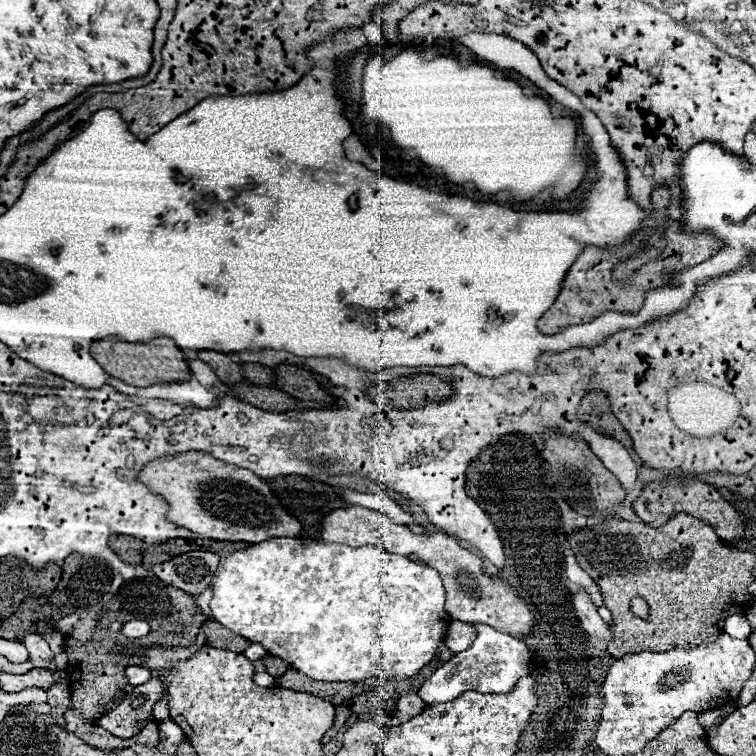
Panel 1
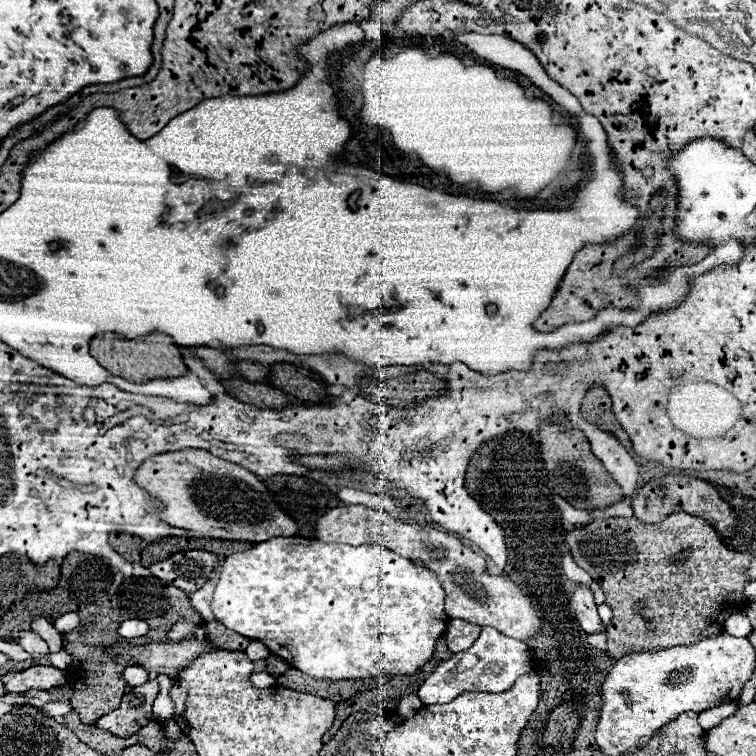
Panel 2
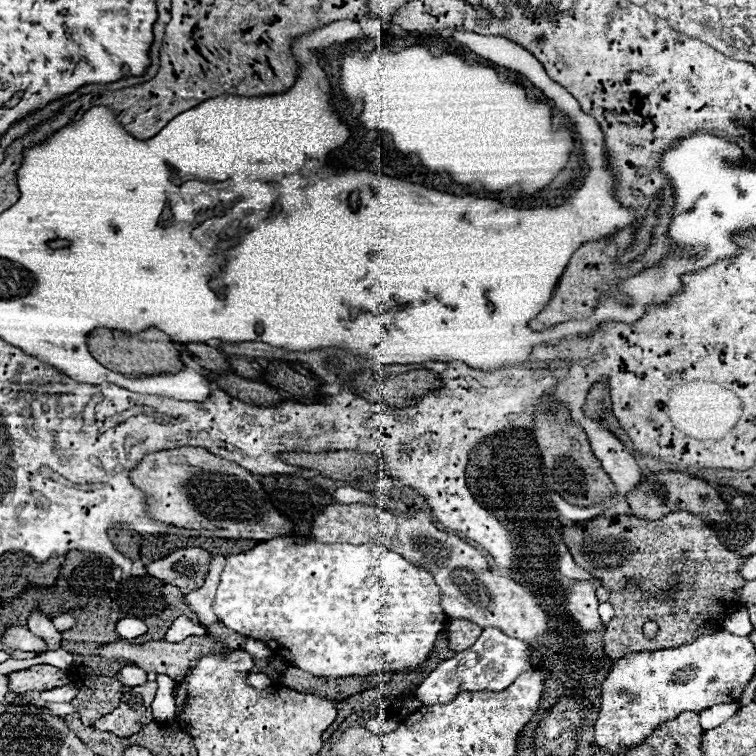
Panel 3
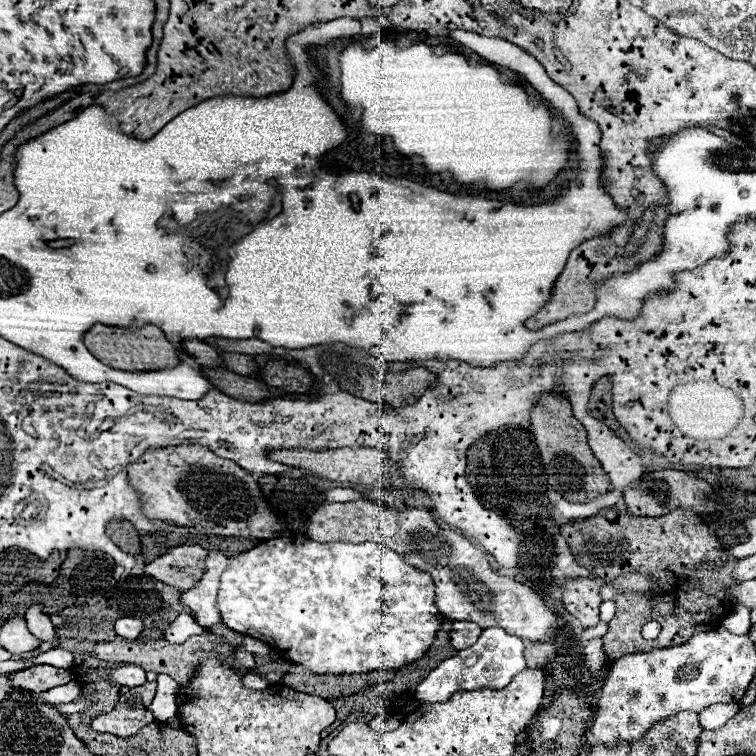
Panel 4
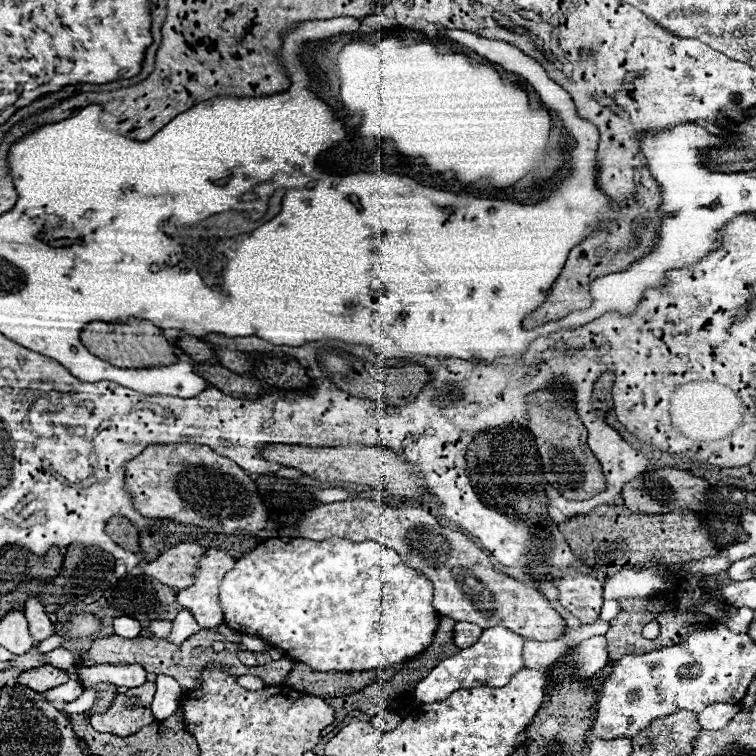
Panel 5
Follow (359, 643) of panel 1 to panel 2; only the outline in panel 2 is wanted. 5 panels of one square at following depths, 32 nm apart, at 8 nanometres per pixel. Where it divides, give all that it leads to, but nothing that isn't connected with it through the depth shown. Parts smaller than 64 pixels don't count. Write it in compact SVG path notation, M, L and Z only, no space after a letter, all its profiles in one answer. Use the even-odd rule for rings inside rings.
M298 536L270 538L262 544L256 544L250 550L230 554L222 564L222 572L218 576L210 608L216 616L216 620L220 624L224 624L226 628L230 628L230 630L234 630L234 632L238 632L250 640L262 642L272 654L284 658L292 668L298 668L300 672L306 672L312 678L326 678L326 680L360 680L360 678L374 678L374 676L382 676L382 674L412 676L426 662L430 662L434 648L436 648L436 642L444 634L444 630L450 622L450 618L444 612L444 590L438 582L436 572L432 572L430 568L418 566L412 560L406 560L406 558L382 548L380 544L362 544L362 546L324 544L318 540L308 540L308 538L298 538Z

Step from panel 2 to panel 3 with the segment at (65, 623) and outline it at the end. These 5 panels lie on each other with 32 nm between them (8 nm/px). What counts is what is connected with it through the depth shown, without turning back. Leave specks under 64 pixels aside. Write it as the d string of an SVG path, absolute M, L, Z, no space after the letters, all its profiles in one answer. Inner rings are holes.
M62 614L60 616L52 618L53 624L58 631L66 631L73 628L76 625L76 618L72 614Z

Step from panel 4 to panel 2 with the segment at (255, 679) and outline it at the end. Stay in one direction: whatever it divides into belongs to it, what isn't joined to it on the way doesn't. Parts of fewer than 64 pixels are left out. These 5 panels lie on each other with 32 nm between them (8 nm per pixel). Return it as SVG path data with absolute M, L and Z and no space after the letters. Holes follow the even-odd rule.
M254 672L252 674L252 684L258 686L258 688L268 688L268 686L274 686L276 678L270 676L268 672Z

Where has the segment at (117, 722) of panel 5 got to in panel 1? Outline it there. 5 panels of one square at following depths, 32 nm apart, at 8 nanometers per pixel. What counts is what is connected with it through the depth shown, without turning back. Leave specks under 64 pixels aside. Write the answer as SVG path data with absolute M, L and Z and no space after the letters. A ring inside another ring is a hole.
M152 678L142 686L134 686L124 700L100 718L100 726L118 738L132 738L146 724L154 722L154 704L164 696L166 688L160 678Z

